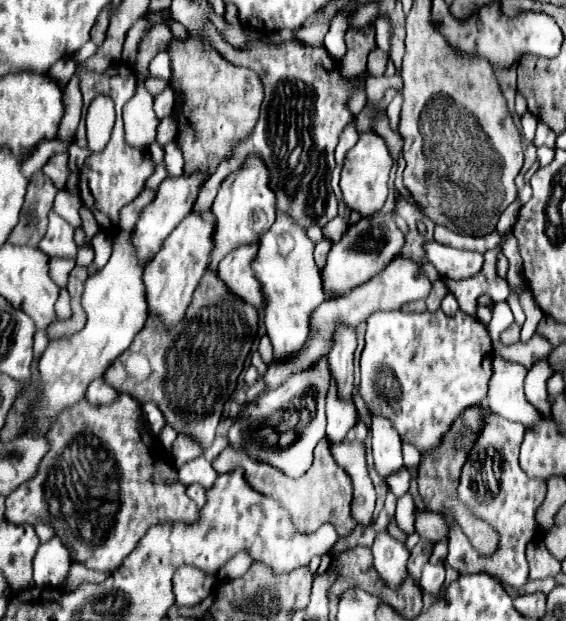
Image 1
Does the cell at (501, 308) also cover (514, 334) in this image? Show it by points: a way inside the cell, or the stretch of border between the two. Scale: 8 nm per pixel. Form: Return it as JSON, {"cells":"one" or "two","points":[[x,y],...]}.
{"cells":"two","points":[[499,341],[500,334],[504,332],[504,330],[508,328],[508,326],[511,326],[514,323]]}

